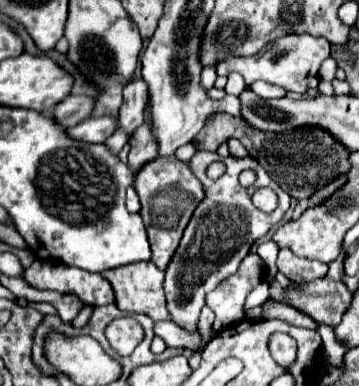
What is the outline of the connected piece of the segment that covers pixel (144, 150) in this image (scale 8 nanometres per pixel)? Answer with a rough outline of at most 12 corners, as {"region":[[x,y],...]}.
{"region":[[149,104],[145,124],[129,140],[129,168],[137,172],[157,158],[159,146],[151,132]]}

